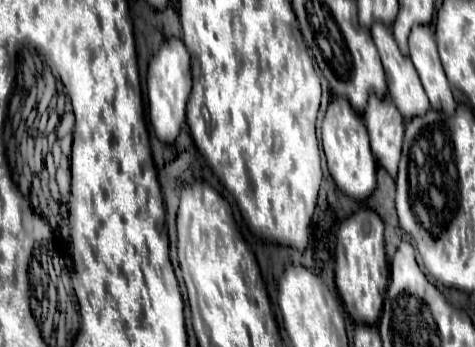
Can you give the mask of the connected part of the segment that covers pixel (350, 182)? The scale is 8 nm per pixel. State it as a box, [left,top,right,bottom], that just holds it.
[321,97,377,201]

